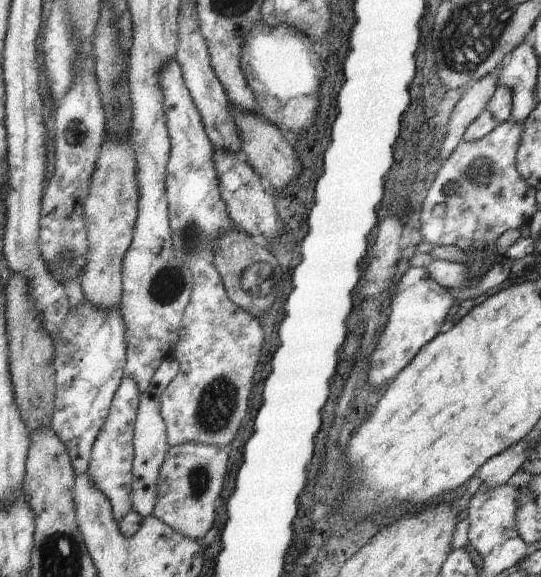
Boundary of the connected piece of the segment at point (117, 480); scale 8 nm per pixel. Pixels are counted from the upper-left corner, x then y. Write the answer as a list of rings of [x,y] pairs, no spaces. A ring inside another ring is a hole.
[[[133,376],[124,378],[118,393],[111,405],[110,416],[106,425],[99,433],[98,441],[94,444],[94,452],[89,467],[89,476],[95,482],[95,488],[101,490],[111,501],[115,520],[120,522],[124,516],[134,508],[132,495],[134,494],[134,458],[136,454],[134,445],[135,427],[138,420],[138,408],[141,398],[139,384]]]

